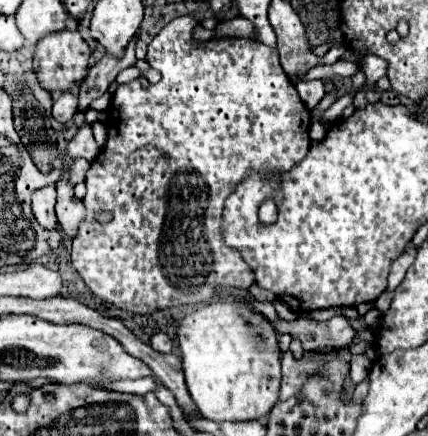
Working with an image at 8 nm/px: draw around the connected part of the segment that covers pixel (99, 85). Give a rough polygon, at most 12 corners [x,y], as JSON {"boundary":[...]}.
{"boundary":[[134,43],[122,59],[106,53],[80,83],[80,113],[108,91],[122,69],[136,65]]}

